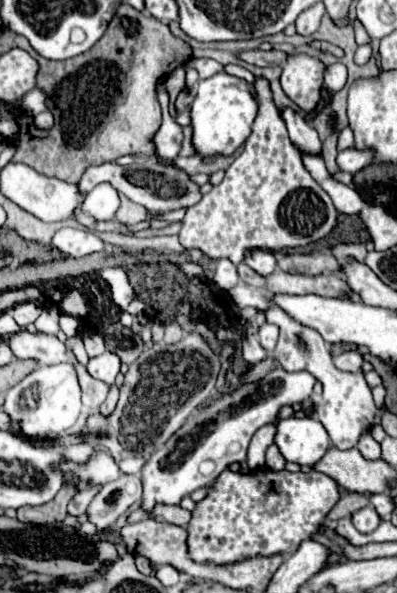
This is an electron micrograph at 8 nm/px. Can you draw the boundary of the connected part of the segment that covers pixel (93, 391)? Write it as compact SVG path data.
M76 361L76 373L78 373L80 389L82 389L82 403L88 409L98 409L102 405L102 401L106 399L110 387L104 381L98 381L92 375L88 375L86 367L80 365L78 361Z

